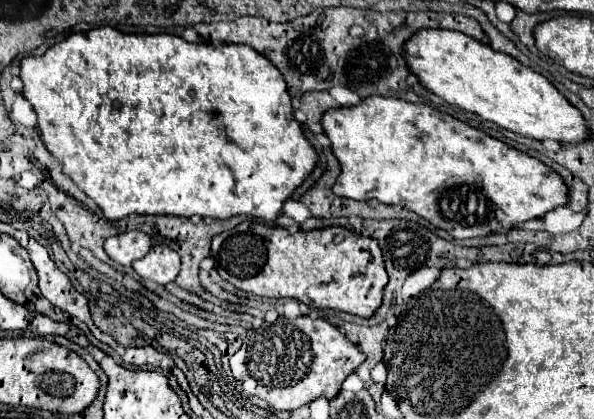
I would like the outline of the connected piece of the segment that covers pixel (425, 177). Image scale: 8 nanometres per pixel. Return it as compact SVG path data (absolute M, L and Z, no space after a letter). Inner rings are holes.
M371 96L351 108L327 110L323 114L323 130L341 162L341 174L333 186L337 196L351 200L375 198L389 206L405 206L457 240L507 234L517 224L539 218L569 202L569 188L563 178L539 158L519 152L423 102L413 104L389 96Z

